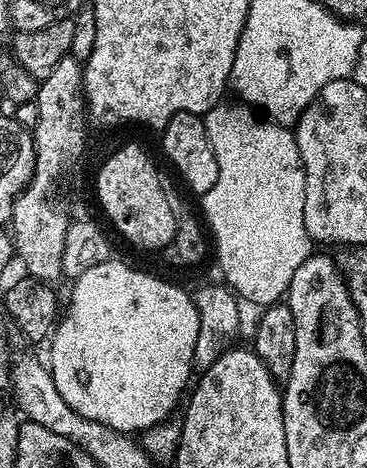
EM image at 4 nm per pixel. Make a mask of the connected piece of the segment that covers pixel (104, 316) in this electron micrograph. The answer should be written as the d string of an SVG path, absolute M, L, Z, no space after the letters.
M110 259L95 267L90 267L89 271L73 281L71 287L71 302L65 305L65 312L56 324L53 336L49 341L49 346L51 345L51 361L49 360L51 378L53 383L57 383L57 391L61 391L61 399L65 399L65 403L69 403L69 407L73 407L73 411L77 411L77 415L81 415L85 419L93 419L119 433L139 435L152 429L154 425L164 424L170 418L167 416L174 411L175 404L178 403L179 396L183 393L183 388L185 388L185 393L192 380L191 360L195 357L195 348L199 343L201 344L199 309L195 305L194 296L190 292L187 294L181 286L174 285L171 281L162 281L161 278L154 277L151 273L142 273L141 270L134 269L133 266L126 265L123 261L116 261L116 259Z

